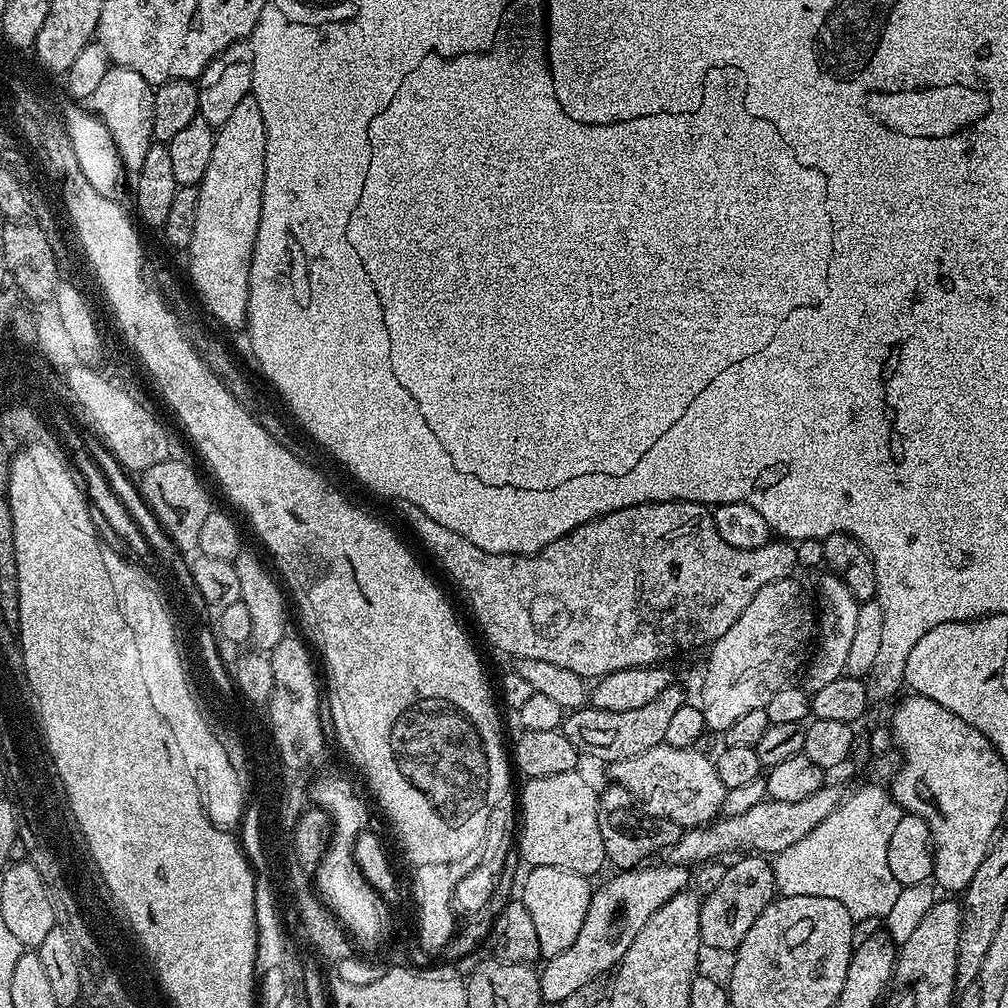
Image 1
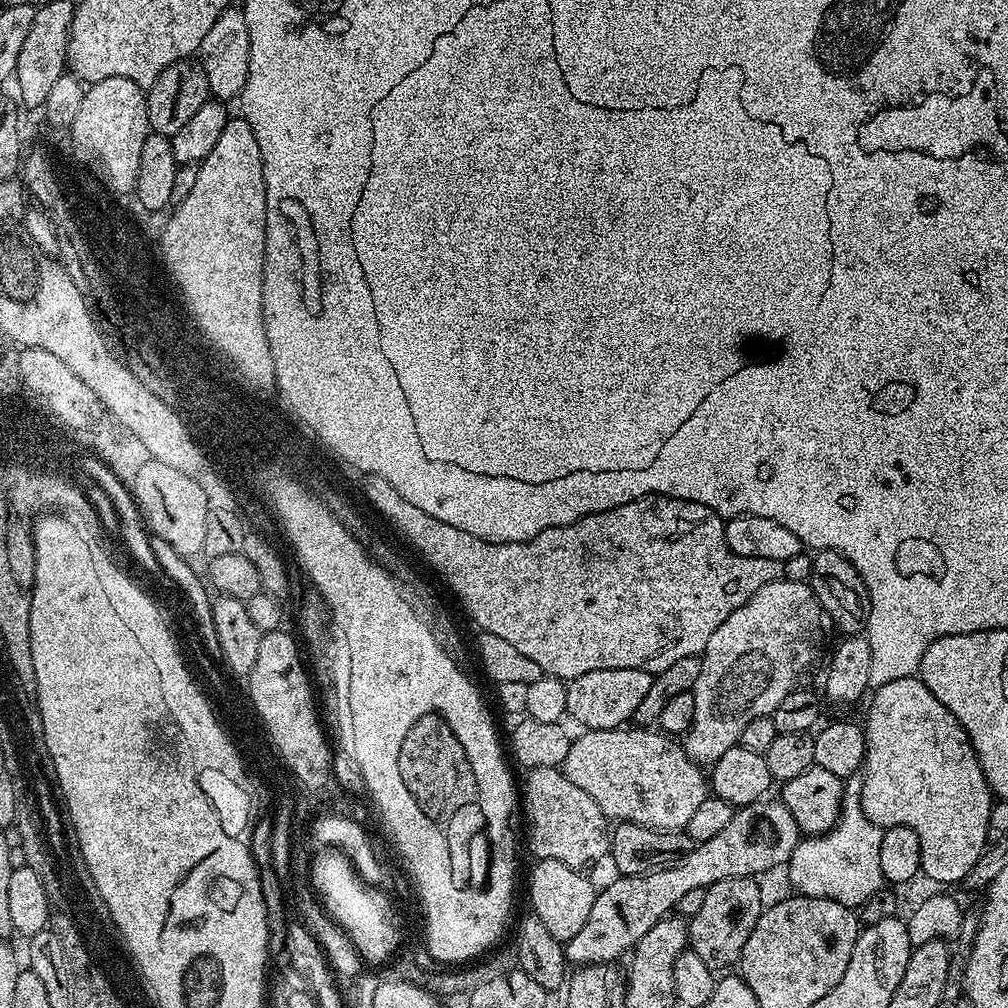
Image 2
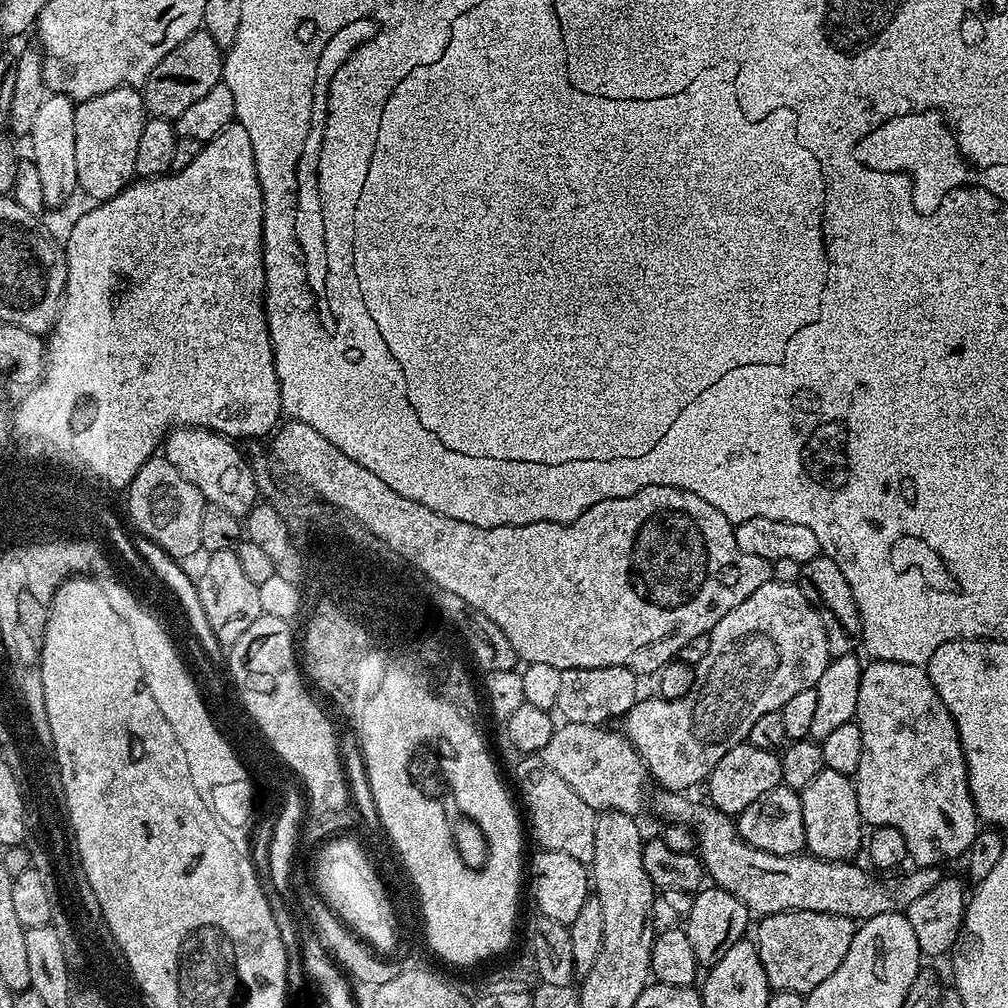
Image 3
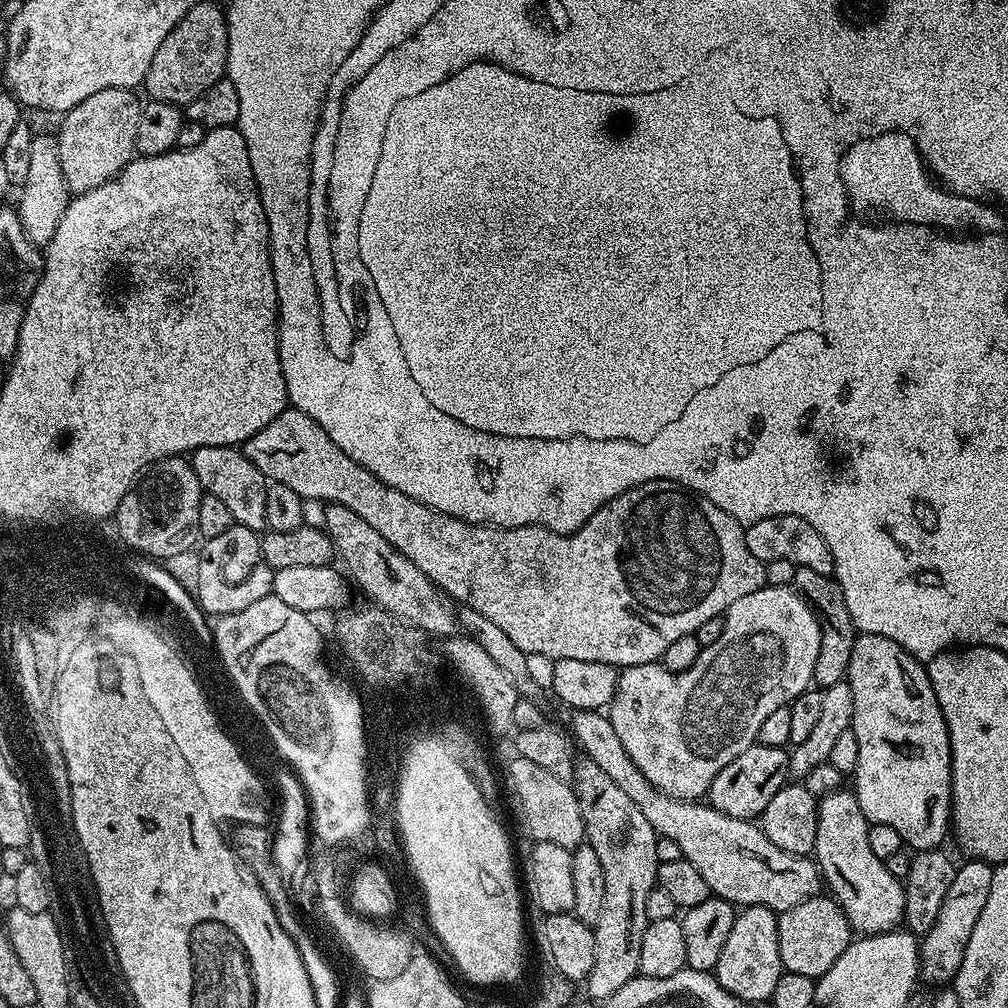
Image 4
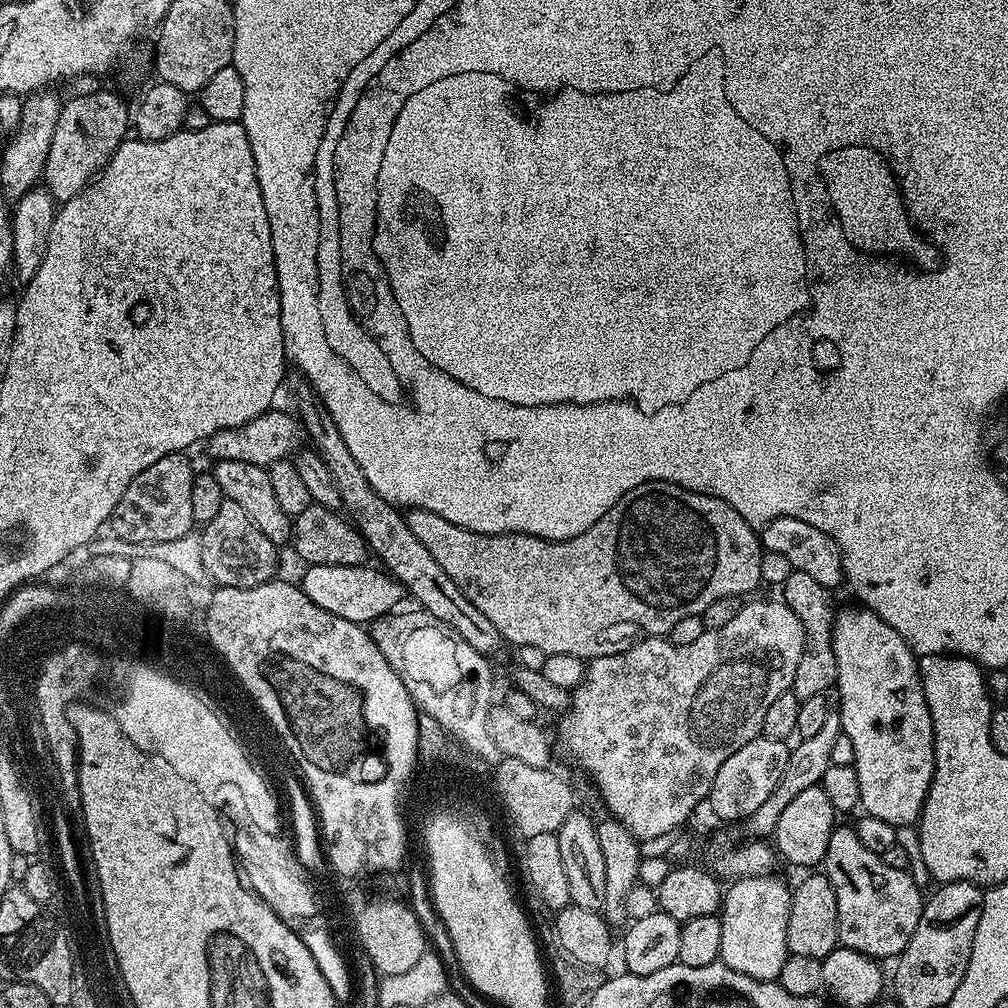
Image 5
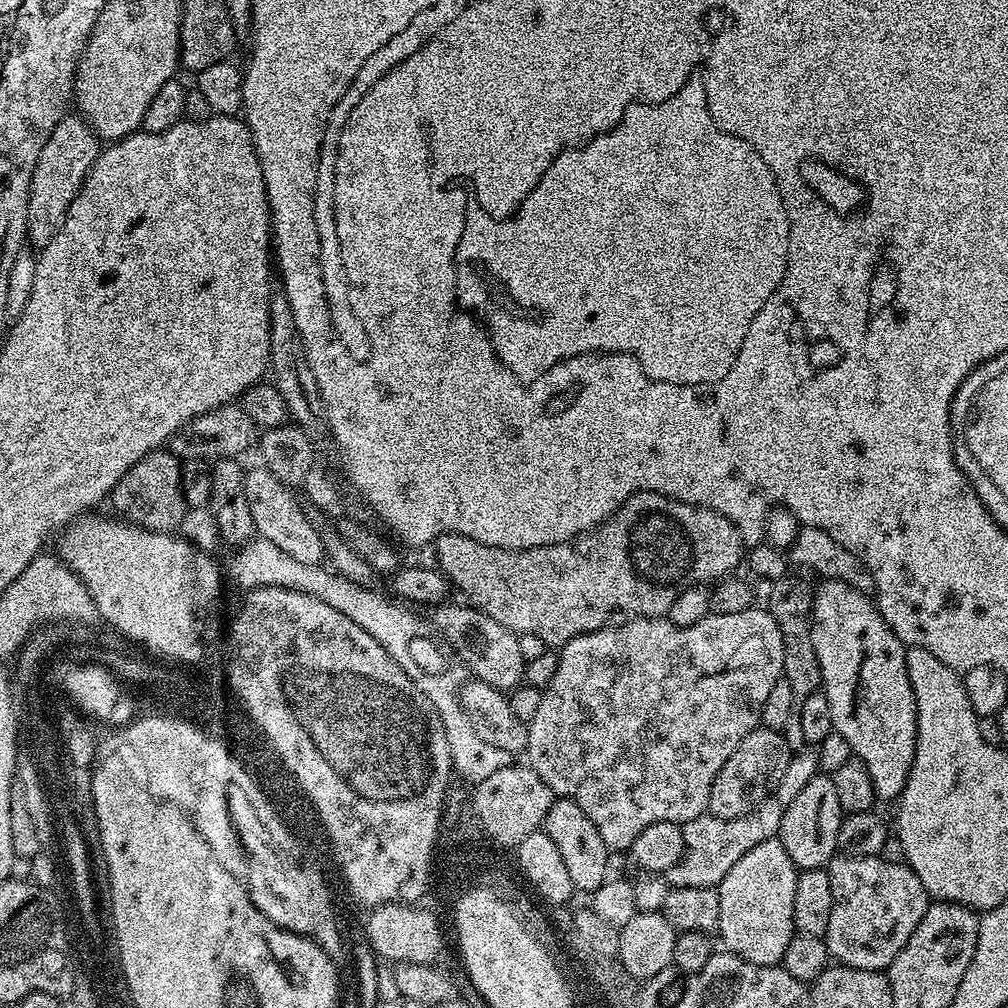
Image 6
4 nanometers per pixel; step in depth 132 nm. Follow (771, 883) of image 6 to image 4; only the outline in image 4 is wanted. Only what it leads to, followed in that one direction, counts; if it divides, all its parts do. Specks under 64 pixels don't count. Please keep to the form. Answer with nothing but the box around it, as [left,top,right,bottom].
[714,906,782,1006]

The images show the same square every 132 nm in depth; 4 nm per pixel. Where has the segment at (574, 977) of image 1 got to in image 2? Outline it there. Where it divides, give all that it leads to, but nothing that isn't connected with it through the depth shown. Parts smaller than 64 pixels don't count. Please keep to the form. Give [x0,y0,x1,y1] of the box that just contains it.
[564,798,801,966]

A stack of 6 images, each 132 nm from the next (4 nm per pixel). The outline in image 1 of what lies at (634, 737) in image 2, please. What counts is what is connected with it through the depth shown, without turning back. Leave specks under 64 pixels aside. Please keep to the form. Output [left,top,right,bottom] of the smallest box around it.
[611,743,726,829]

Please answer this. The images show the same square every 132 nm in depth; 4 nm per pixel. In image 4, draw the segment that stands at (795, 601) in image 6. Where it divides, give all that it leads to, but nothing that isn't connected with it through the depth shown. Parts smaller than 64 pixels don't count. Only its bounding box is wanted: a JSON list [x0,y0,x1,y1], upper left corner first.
[792,568,858,690]

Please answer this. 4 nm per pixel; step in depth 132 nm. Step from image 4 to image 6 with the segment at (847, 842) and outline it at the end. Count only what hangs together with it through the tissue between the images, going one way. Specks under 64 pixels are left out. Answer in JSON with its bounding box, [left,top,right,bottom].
[823,854,930,970]

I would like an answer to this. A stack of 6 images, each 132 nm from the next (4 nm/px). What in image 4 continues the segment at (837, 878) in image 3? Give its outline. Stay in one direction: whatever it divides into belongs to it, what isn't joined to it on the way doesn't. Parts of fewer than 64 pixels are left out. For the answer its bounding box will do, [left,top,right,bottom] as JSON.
[570,710,822,914]

